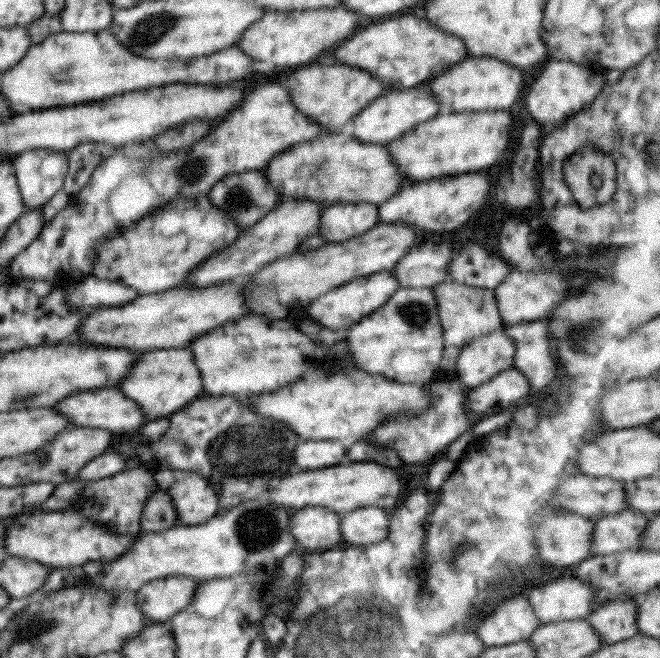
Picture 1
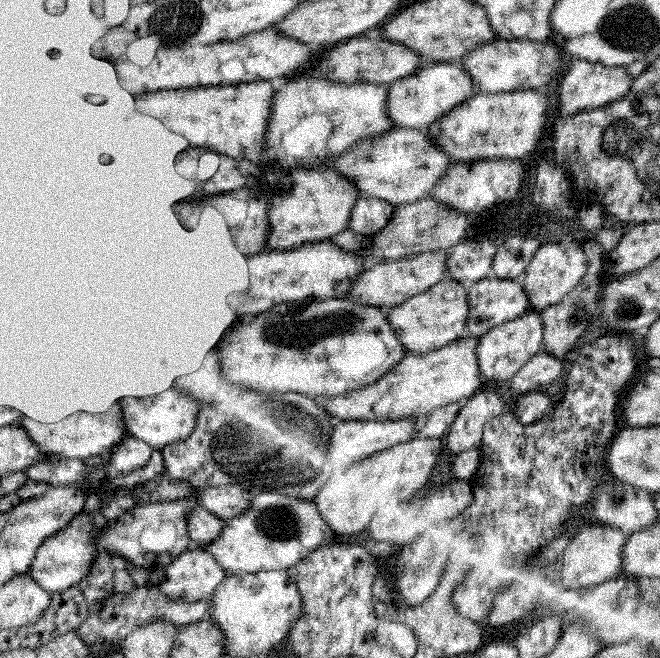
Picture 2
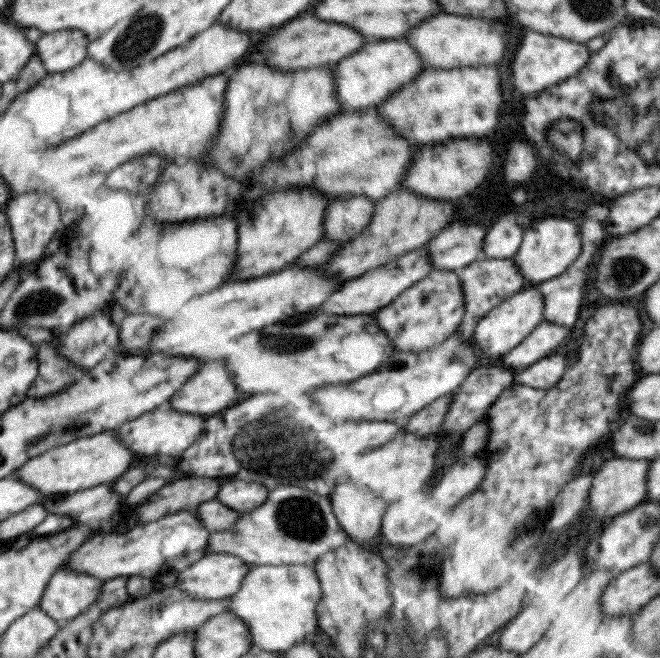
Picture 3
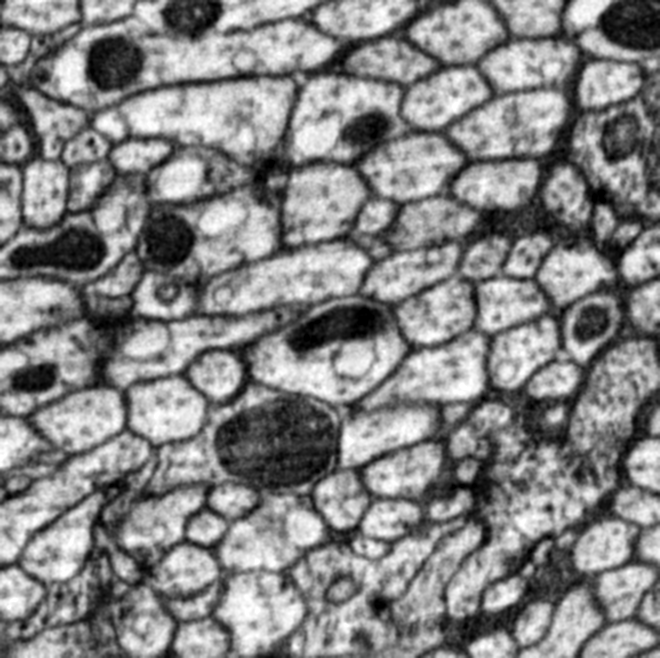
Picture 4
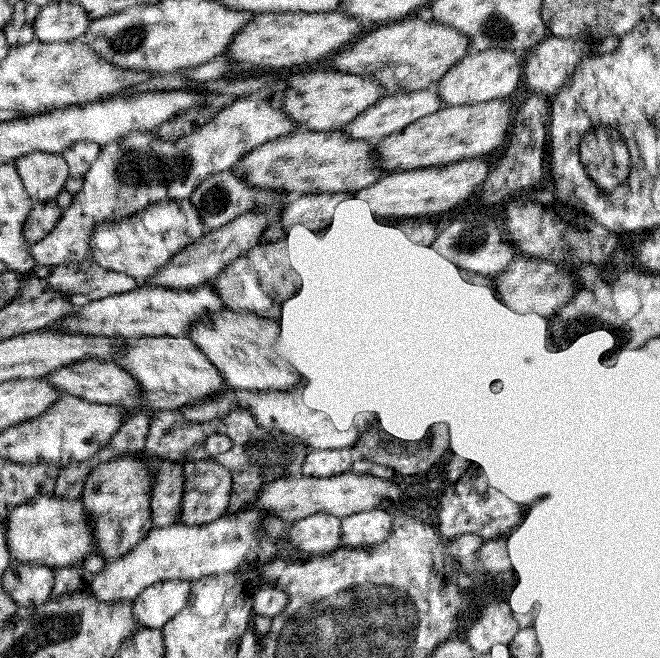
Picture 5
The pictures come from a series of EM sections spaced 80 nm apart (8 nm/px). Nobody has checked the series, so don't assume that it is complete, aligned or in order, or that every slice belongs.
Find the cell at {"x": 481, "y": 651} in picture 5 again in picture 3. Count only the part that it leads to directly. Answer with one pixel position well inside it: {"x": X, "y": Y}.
{"x": 565, "y": 576}

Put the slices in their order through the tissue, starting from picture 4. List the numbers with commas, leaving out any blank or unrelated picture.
4, 2, 3, 1, 5

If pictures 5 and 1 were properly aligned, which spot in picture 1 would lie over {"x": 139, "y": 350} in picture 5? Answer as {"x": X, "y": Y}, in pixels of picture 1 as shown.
{"x": 125, "y": 367}

